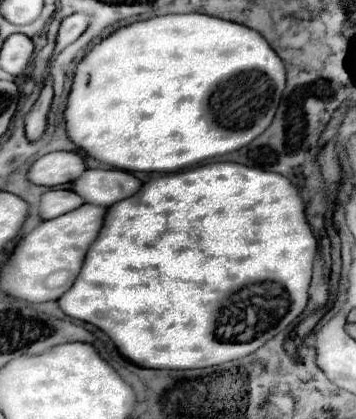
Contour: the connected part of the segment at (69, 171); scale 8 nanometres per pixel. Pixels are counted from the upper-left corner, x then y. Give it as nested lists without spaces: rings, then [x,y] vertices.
[[[50,152],[32,164],[28,178],[34,184],[60,186],[60,184],[68,184],[68,182],[74,182],[76,178],[80,178],[84,174],[84,170],[88,170],[88,166],[80,154]]]

